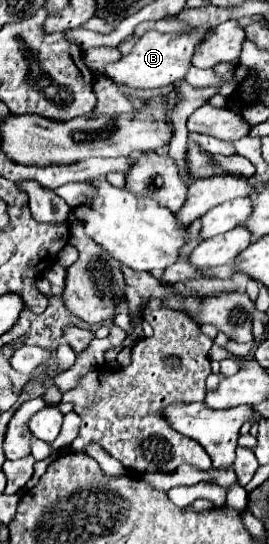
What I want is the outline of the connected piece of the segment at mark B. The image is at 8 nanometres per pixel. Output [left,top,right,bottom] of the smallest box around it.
[104,29,208,89]

